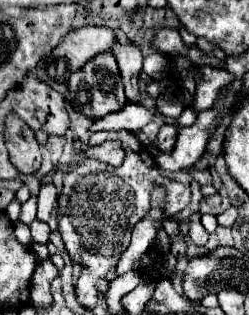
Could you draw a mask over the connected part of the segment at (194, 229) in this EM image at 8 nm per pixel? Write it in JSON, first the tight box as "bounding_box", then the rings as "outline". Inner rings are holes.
{"bounding_box":[188,213,208,245],"outline":[[[198,213],[192,215],[188,237],[190,237],[196,245],[206,245],[206,241],[208,241],[208,233],[206,233],[206,229],[204,229],[202,223],[200,223],[200,215],[198,215]]]}

